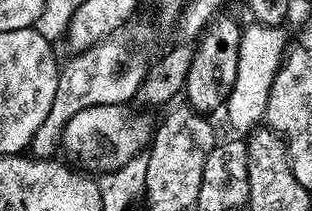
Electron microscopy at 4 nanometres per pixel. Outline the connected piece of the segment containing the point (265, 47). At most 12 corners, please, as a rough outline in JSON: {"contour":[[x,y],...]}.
{"contour":[[283,27],[243,29],[228,123],[250,134],[264,120],[289,48]]}

